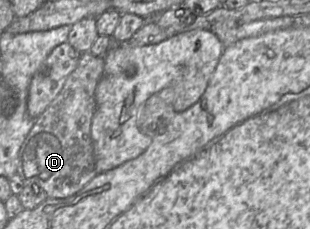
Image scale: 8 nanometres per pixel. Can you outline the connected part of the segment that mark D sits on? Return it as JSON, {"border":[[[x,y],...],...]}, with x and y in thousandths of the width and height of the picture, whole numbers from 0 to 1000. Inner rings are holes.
{"border":[[[290,227],[261,231],[252,288],[219,332],[187,419],[113,524],[58,668],[55,764],[84,808],[123,808],[155,865],[216,865],[261,830],[316,755],[306,738],[294,537],[310,485],[306,393],[332,332],[335,262]]]}

